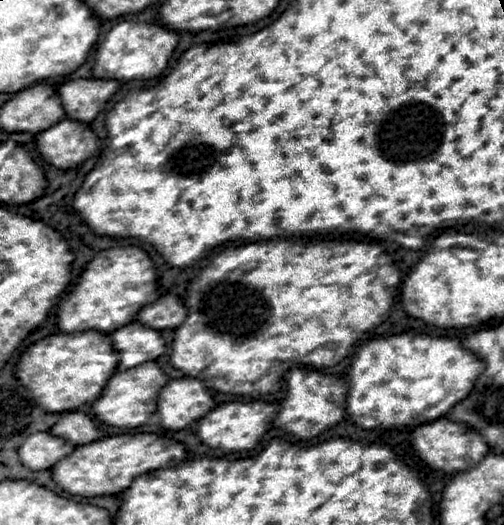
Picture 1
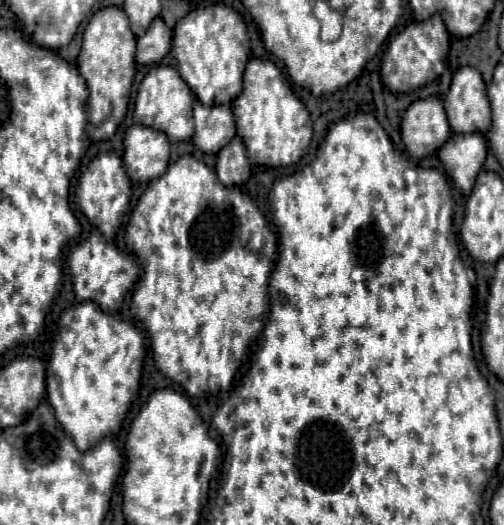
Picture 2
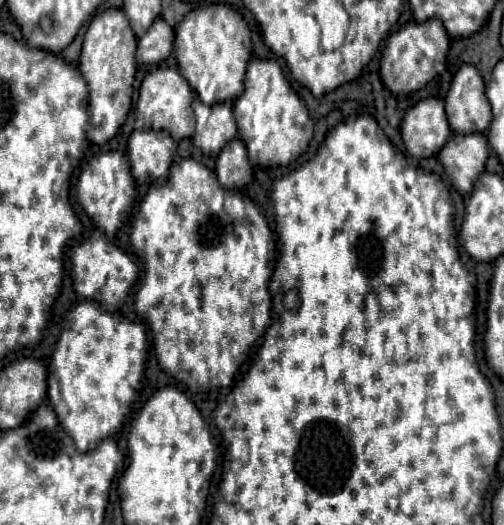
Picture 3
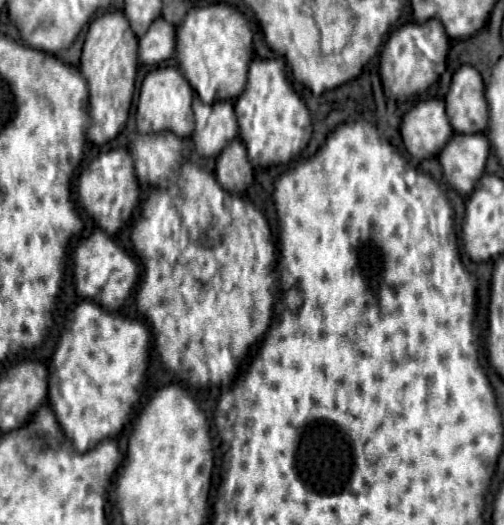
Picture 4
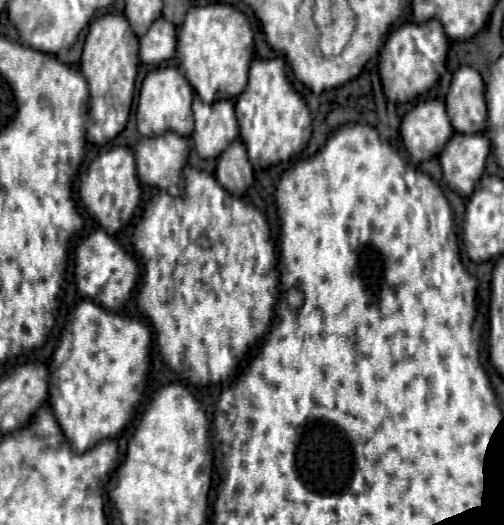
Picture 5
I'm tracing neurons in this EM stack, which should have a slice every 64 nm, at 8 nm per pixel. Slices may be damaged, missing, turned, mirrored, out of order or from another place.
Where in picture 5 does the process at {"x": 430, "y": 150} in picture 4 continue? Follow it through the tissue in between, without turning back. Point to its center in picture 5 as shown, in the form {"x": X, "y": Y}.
{"x": 425, "y": 131}

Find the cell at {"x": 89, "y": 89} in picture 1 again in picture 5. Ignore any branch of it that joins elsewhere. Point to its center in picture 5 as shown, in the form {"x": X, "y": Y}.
{"x": 463, "y": 164}

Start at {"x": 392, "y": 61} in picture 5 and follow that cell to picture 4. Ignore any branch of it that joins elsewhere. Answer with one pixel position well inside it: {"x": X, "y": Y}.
{"x": 411, "y": 59}

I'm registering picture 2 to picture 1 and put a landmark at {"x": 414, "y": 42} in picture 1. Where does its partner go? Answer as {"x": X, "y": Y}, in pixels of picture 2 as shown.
{"x": 409, "y": 487}

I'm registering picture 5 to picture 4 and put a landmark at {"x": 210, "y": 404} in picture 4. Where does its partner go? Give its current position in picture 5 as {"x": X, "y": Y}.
{"x": 210, "y": 404}

